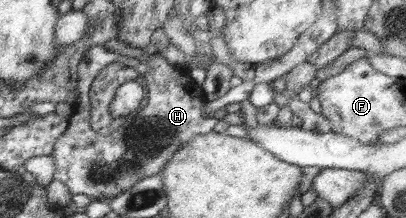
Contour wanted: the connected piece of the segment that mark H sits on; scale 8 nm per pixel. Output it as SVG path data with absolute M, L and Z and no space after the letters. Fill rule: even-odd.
M104 45L89 48L89 61L85 63L85 69L81 69L81 85L77 84L77 89L77 104L73 104L69 118L71 123L64 136L56 141L55 152L50 154L56 168L52 179L63 182L73 196L83 194L93 200L105 201L119 197L147 177L160 174L184 145L197 135L214 132L219 121L202 117L201 111L207 101L201 86L188 71L168 62L159 52L147 61L140 61L113 52ZM109 64L121 64L138 71L146 83L147 99L121 127L108 135L100 135L90 125L87 93L97 73Z

